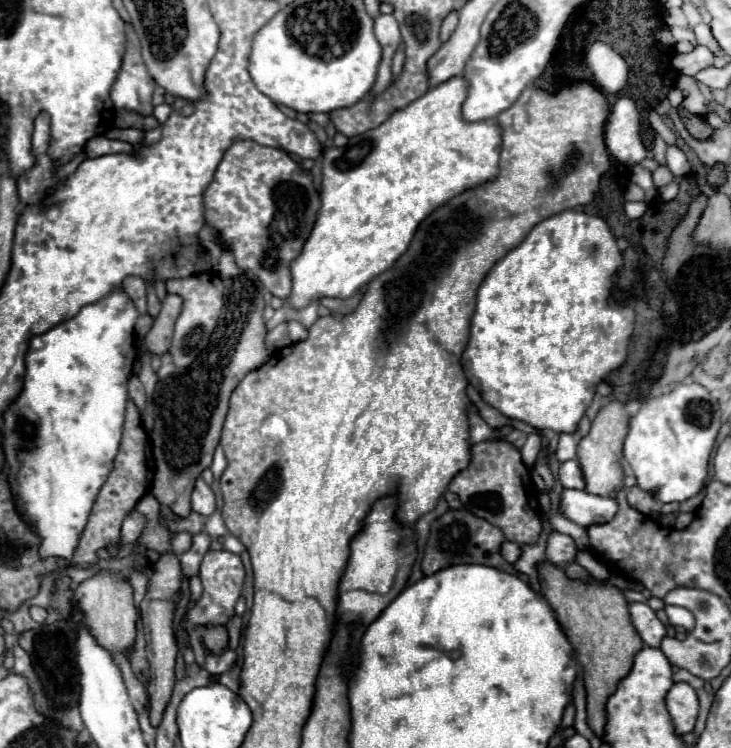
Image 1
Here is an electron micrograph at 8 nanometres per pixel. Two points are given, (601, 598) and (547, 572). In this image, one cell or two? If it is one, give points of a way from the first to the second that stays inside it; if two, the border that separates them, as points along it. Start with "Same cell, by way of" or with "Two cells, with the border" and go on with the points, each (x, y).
Same cell, by way of (574, 587)

